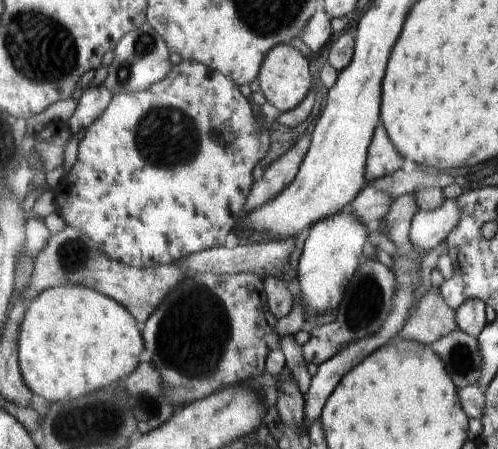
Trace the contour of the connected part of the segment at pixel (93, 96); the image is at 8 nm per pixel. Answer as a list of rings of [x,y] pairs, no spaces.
[[[104,83],[84,89],[74,114],[67,122],[70,130],[76,135],[82,129],[88,128],[90,124],[94,124],[94,120],[98,120],[106,110],[112,95],[112,91],[108,90]]]

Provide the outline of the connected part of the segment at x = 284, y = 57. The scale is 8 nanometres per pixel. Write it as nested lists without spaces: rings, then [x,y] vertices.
[[[289,43],[275,46],[266,56],[258,77],[260,91],[264,94],[268,103],[272,104],[280,112],[286,112],[296,108],[306,98],[311,90],[314,79],[308,69],[310,58],[304,57],[299,50]]]

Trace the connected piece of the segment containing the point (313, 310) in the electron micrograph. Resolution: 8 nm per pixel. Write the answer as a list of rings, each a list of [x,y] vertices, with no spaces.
[[[352,203],[346,204],[340,214],[319,220],[309,228],[296,270],[298,288],[306,308],[304,322],[327,312],[333,313],[338,308],[347,284],[358,270],[360,258],[368,250],[368,235],[368,228],[358,222],[352,212]]]

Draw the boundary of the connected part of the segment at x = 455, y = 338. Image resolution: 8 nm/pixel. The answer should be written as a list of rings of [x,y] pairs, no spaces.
[[[456,328],[433,342],[430,348],[440,356],[450,380],[458,389],[477,384],[482,372],[477,338]]]

